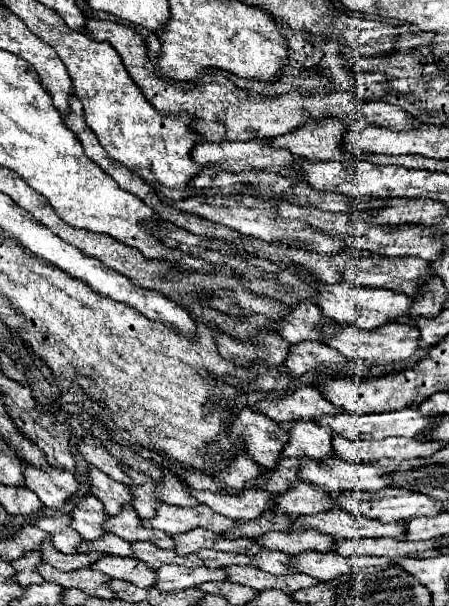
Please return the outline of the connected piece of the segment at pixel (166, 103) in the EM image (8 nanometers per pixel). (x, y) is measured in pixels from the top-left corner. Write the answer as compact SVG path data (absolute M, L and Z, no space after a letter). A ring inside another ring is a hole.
M87 20L85 32L97 40L97 42L109 42L117 54L121 56L129 76L133 78L133 82L141 88L141 92L147 96L147 100L153 104L153 108L159 114L165 116L179 116L181 112L187 112L193 120L191 126L193 130L207 142L219 144L225 140L233 140L233 142L247 142L247 140L259 140L259 138L275 138L287 132L297 130L301 124L305 124L305 120L321 120L327 116L333 118L365 118L371 124L379 124L383 128L411 128L411 126L419 126L419 120L407 116L401 108L391 106L387 102L367 102L367 104L359 104L353 100L351 94L347 92L337 92L337 94L319 94L319 96L303 96L303 94L285 94L285 96L277 96L277 98L263 98L257 96L253 98L247 90L239 90L237 86L231 84L229 78L225 78L223 74L209 74L205 76L205 80L201 84L183 84L183 82L171 82L165 80L157 74L157 70L153 68L153 64L149 62L147 54L145 54L145 40L139 32L135 32L133 28L127 28L123 24L117 22L105 22L105 20ZM217 122L221 124L223 132L215 132Z

